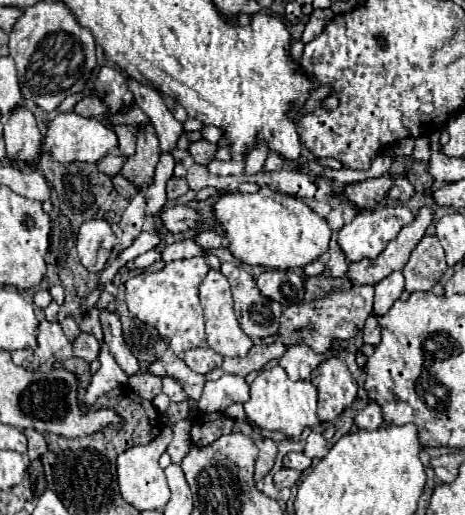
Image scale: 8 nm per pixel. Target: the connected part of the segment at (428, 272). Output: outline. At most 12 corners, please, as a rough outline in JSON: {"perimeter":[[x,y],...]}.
{"perimeter":[[425,234],[401,270],[405,290],[431,290],[447,270],[445,252]]}

